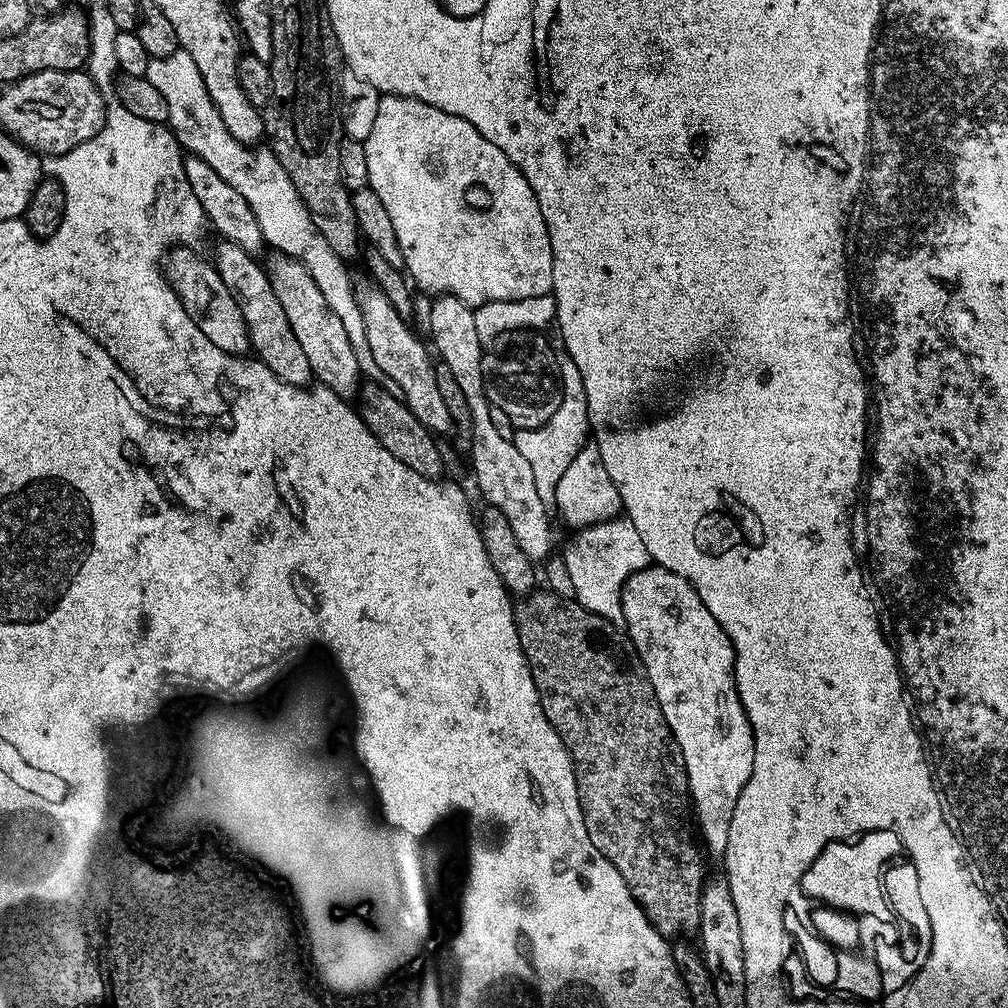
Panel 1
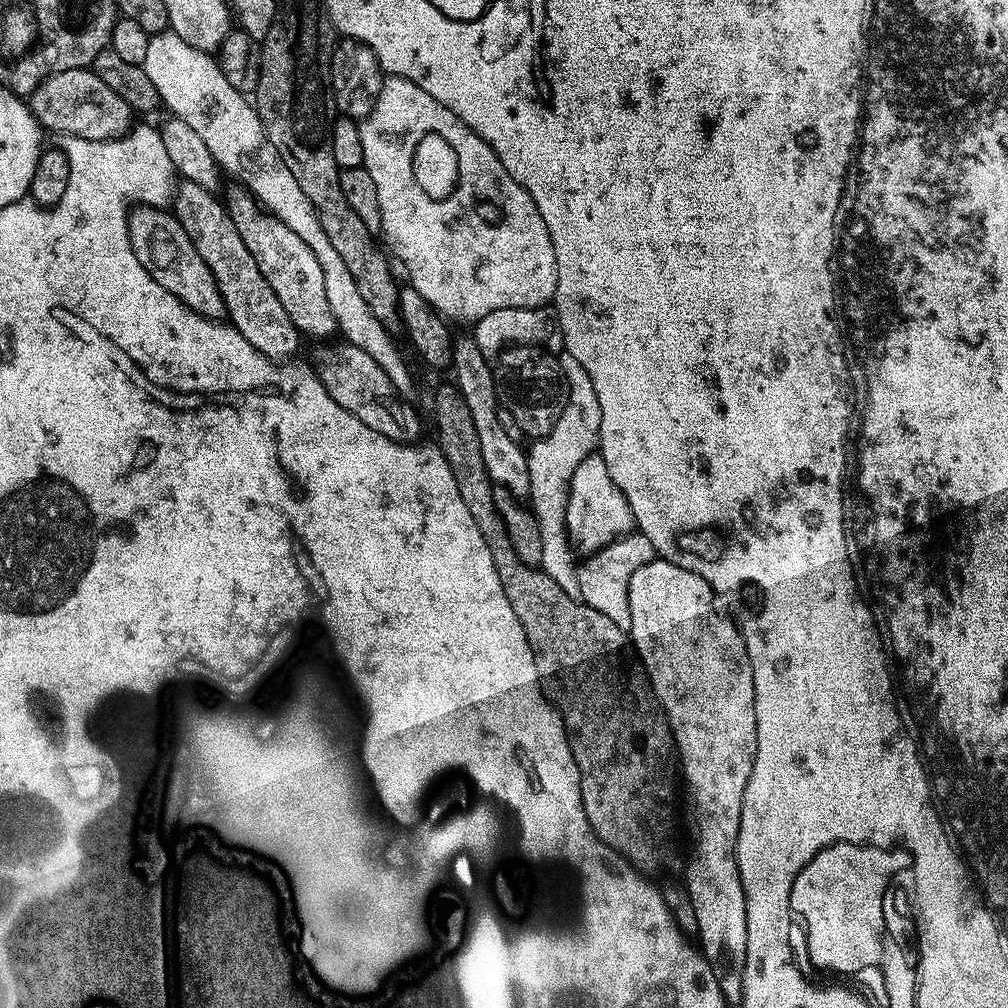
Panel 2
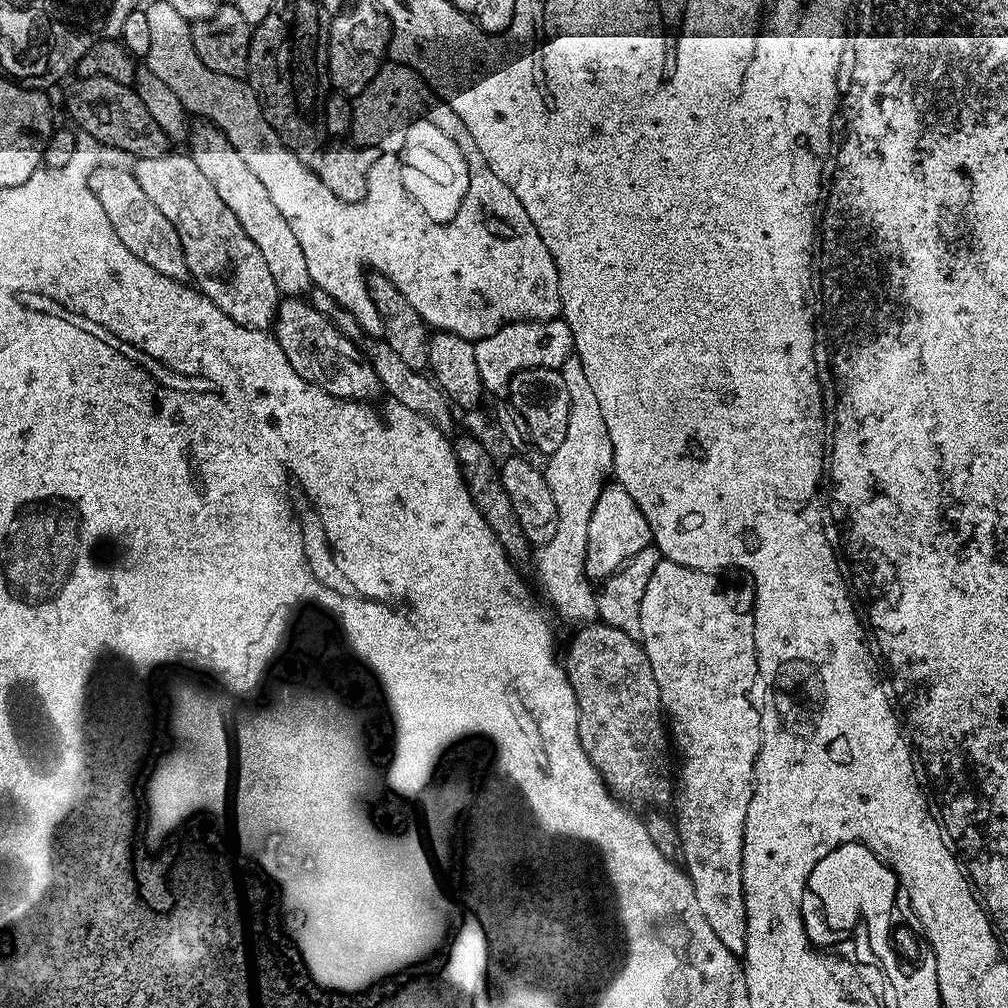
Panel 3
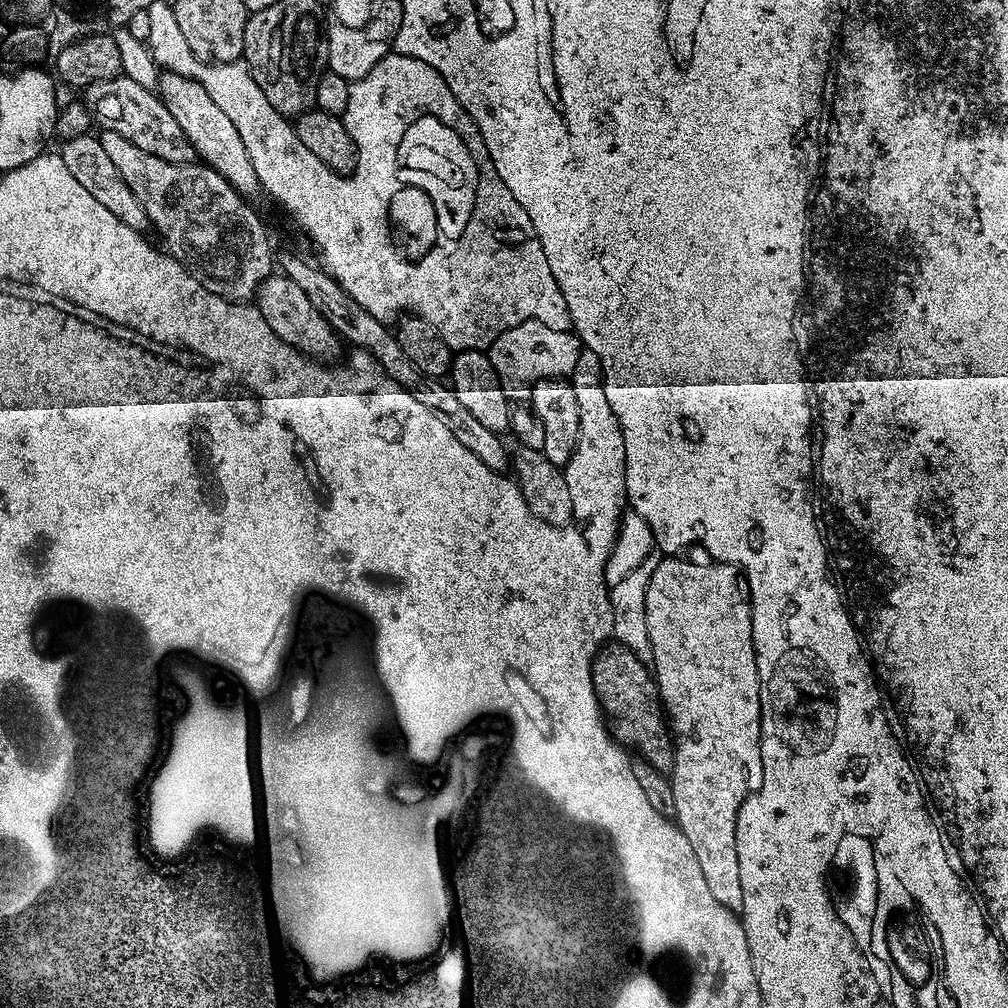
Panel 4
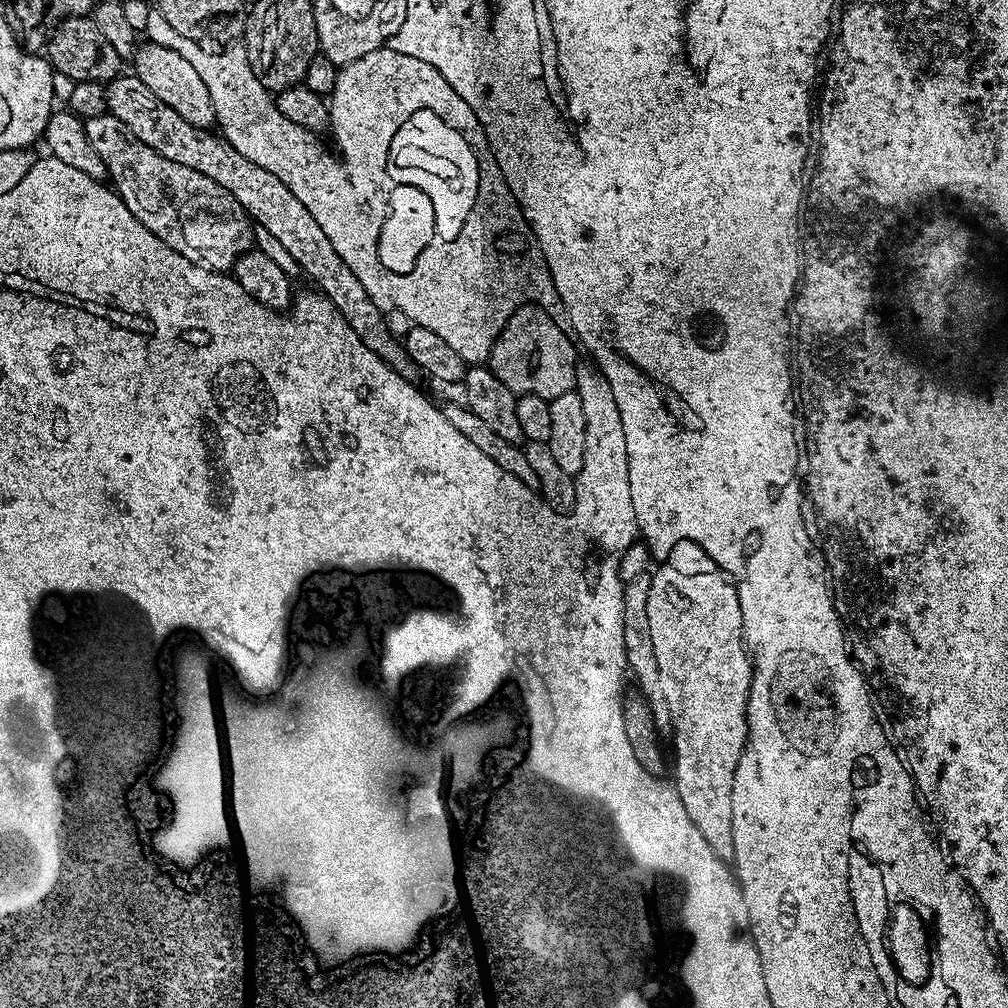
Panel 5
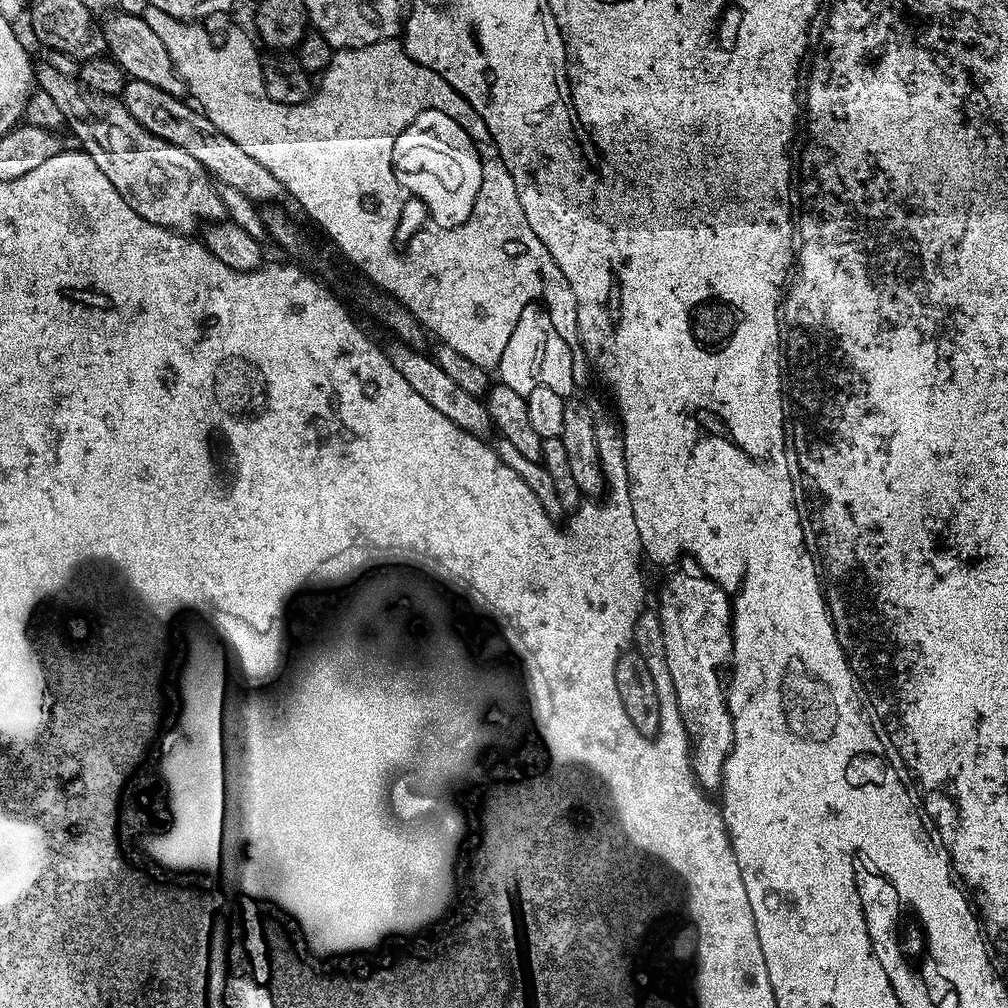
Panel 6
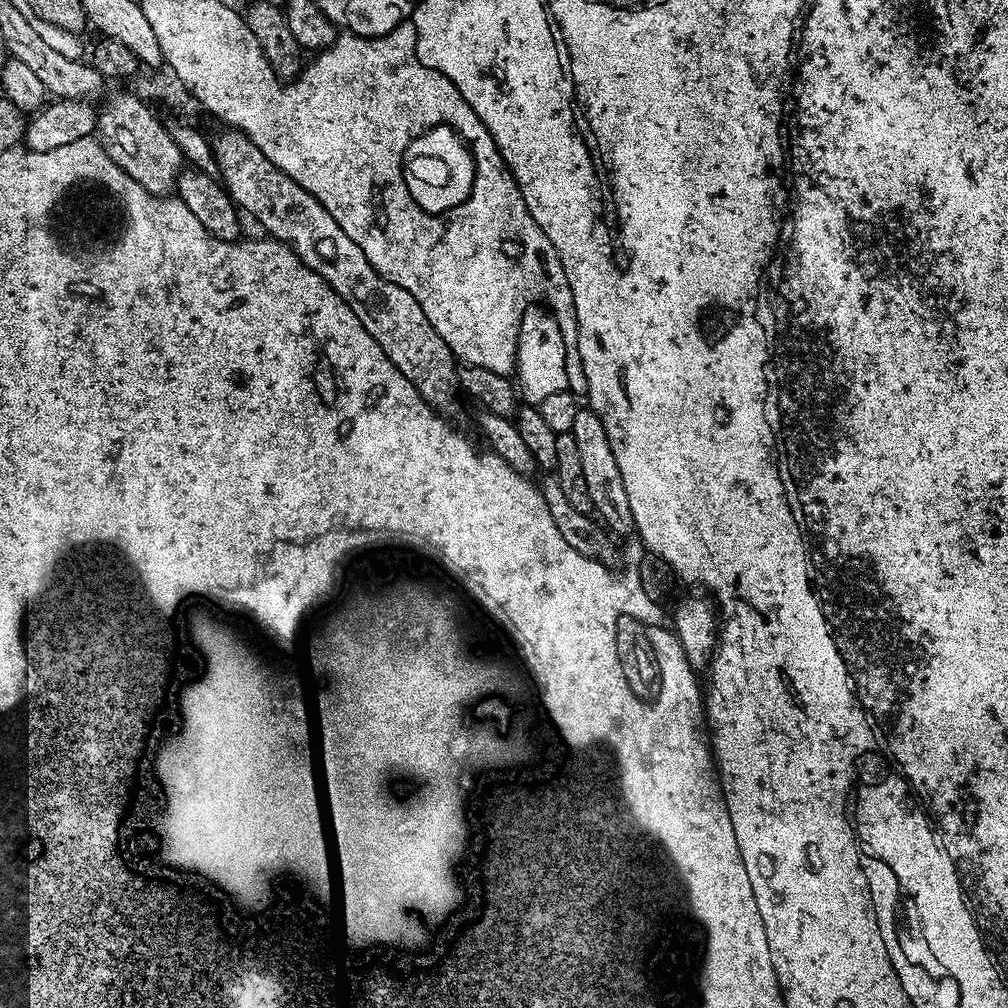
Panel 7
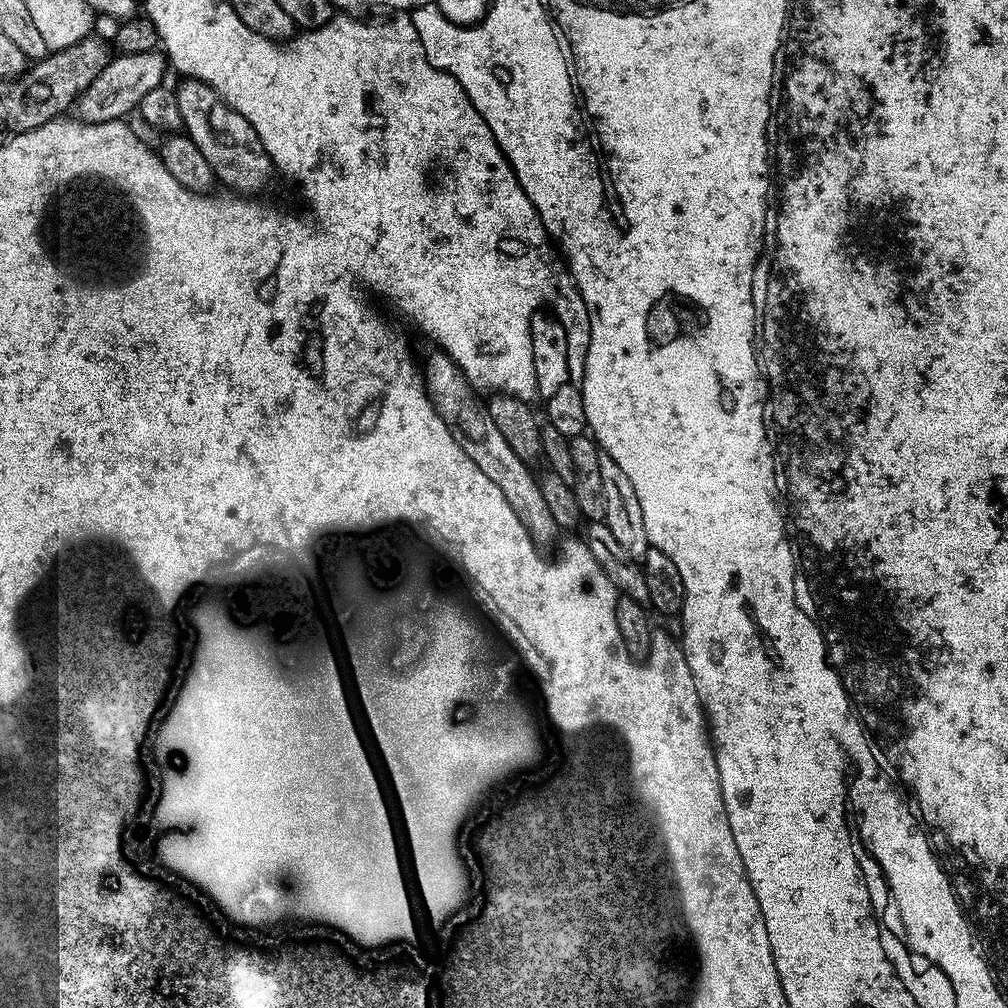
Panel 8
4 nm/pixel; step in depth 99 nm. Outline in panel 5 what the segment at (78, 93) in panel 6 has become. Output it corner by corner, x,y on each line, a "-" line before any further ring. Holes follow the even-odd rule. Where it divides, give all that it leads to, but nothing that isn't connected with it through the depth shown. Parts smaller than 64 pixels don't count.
110,114
84,121
86,138
98,150
98,158
108,171
107,179
120,201
166,246
178,250
182,258
208,268
211,272
227,273
235,269
236,260
253,247
253,221
240,205
214,178
206,178
190,166
178,166
170,158
162,158
146,142
134,138
118,118

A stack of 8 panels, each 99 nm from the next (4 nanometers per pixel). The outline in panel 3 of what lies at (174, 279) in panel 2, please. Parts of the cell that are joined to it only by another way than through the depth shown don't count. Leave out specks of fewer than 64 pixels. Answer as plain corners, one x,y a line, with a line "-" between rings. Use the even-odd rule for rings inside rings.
122,166
102,167
92,170
88,175
88,185
98,198
106,218
110,218
110,226
114,226
114,234
122,238
122,246
134,254
134,258
142,258
146,266
158,270
166,278
184,280
188,276
186,266
186,254
182,250
182,238
178,238
178,230
170,226
162,210
150,202
142,186
138,186
135,175
131,171
126,172

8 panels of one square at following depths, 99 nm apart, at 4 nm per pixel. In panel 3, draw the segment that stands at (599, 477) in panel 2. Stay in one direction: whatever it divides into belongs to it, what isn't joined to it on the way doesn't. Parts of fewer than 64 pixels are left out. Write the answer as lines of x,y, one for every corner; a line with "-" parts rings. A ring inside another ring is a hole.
619,484
605,485
594,513
591,514
590,526
587,527
587,554
585,570
592,582
603,582
619,570
639,551
651,547
652,531
646,516
638,509
634,498
627,494

